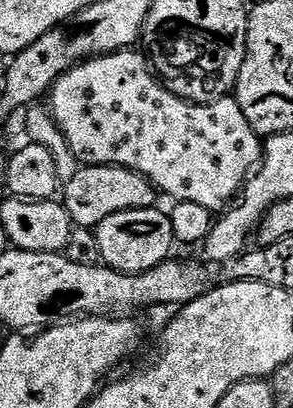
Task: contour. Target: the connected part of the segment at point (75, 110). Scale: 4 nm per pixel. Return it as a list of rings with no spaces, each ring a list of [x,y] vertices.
[[[137,48],[120,50],[114,54],[104,54],[98,58],[89,58],[85,62],[79,63],[75,68],[68,70],[66,74],[61,74],[57,77],[56,82],[53,83],[53,89],[47,95],[47,109],[53,115],[54,120],[57,121],[57,126],[67,140],[71,152],[75,152],[78,163],[86,166],[118,166],[119,168],[134,170],[136,174],[148,178],[153,187],[160,191],[164,197],[166,194],[169,200],[173,202],[190,202],[191,204],[199,204],[203,208],[214,212],[224,211],[240,195],[246,178],[261,164],[263,153],[262,135],[253,131],[247,116],[243,116],[243,108],[239,108],[236,97],[226,96],[220,98],[217,102],[208,104],[183,100],[179,96],[175,96],[175,92],[171,92],[166,88],[165,83],[153,73],[153,67],[148,57]]]

